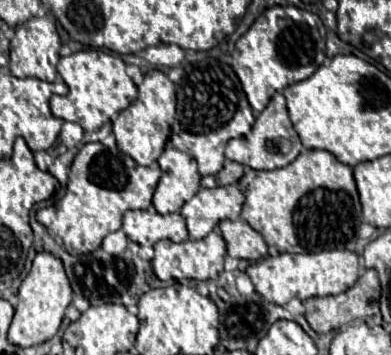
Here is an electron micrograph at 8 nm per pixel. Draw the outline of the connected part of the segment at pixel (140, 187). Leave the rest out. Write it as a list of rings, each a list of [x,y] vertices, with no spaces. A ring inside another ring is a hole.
[[[88,142],[80,148],[72,162],[64,198],[48,208],[38,210],[36,220],[62,238],[68,254],[88,254],[100,248],[106,234],[122,226],[122,214],[126,210],[146,210],[150,206],[150,198],[158,180],[158,168],[138,166],[128,154],[120,150],[108,150],[100,142]]]

